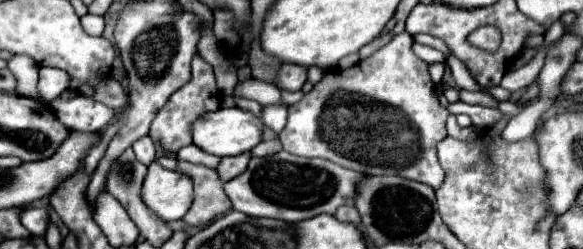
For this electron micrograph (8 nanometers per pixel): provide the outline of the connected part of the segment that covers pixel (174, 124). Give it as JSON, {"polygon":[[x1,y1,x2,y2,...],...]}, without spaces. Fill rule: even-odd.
{"polygon":[[200,56,192,60,192,80,176,90,170,100,158,110,152,126,150,126,149,135,154,142,160,142,166,154,176,154,180,148,192,144,192,122,198,120,198,116,206,112,214,112,220,108,220,92,216,88,214,72,208,62,204,62]]}

